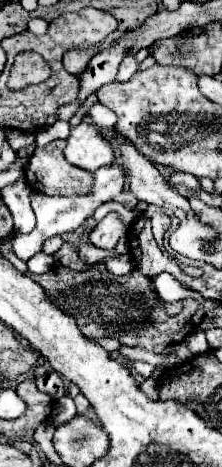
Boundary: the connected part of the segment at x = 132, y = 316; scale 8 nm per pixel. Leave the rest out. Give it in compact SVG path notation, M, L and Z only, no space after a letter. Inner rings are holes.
M96 263L86 271L72 271L68 267L56 265L44 275L34 275L30 271L26 275L46 291L56 307L62 307L64 313L76 319L80 331L88 339L116 337L124 341L122 345L162 353L168 345L182 343L186 335L194 333L198 329L198 325L194 323L200 323L200 319L204 317L202 307L194 299L184 299L182 311L178 315L168 315L164 309L164 301L152 289L152 279L148 279L142 271L132 271L124 277L118 277L112 275L104 263ZM192 317L194 323L190 323Z

